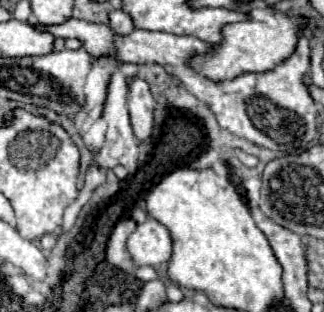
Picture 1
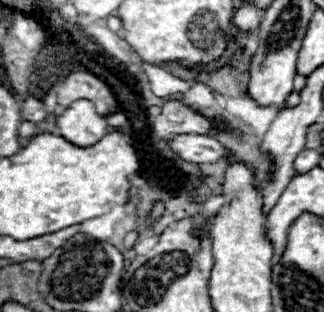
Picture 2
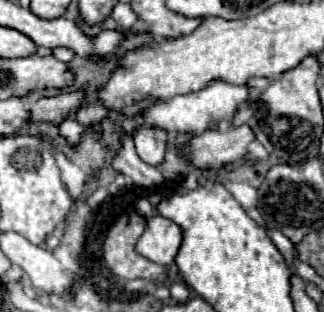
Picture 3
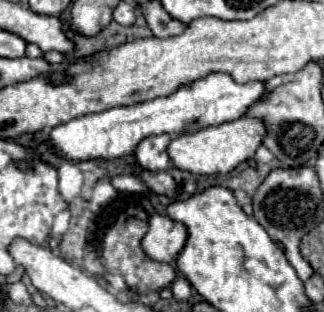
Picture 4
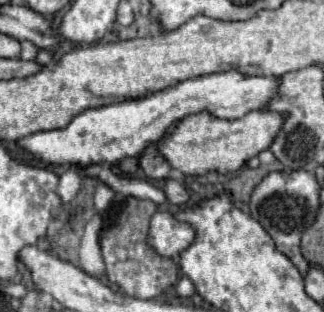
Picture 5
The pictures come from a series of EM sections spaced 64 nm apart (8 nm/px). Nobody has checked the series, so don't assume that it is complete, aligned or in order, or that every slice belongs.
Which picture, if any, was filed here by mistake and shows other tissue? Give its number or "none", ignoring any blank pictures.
none

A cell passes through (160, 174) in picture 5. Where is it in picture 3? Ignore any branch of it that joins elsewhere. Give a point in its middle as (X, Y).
(151, 142)

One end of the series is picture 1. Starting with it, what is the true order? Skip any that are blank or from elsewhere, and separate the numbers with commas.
1, 2, 3, 4, 5

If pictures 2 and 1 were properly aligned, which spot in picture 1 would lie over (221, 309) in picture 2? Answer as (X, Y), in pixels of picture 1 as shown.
(290, 54)

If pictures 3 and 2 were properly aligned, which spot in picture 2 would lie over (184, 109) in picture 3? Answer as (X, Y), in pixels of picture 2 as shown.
(200, 191)

